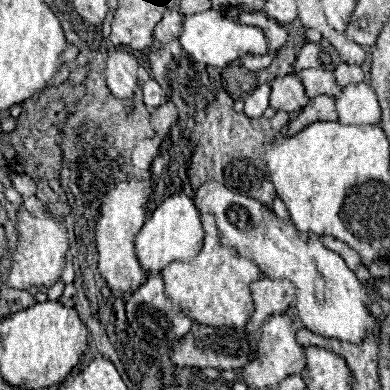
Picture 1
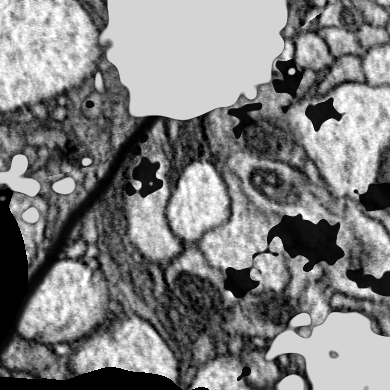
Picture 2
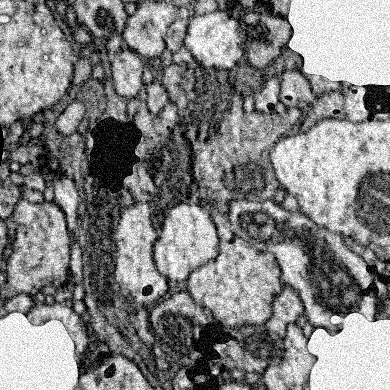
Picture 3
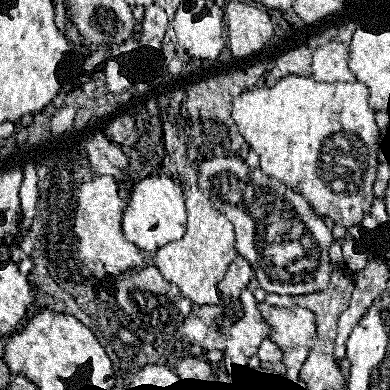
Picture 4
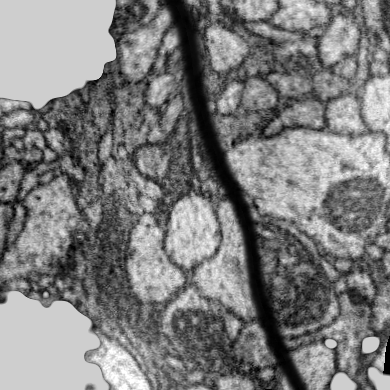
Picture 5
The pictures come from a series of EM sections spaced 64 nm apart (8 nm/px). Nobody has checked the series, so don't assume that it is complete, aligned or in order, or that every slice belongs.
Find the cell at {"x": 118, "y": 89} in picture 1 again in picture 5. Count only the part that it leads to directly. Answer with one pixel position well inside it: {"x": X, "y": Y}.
{"x": 138, "y": 47}

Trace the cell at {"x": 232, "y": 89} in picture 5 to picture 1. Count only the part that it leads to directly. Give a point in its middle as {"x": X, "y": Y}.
{"x": 257, "y": 104}

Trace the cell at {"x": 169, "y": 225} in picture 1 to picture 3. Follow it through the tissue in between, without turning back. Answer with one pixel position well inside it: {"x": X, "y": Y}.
{"x": 189, "y": 239}

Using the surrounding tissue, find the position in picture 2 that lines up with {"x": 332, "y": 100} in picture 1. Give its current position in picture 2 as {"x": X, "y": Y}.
{"x": 358, "y": 61}

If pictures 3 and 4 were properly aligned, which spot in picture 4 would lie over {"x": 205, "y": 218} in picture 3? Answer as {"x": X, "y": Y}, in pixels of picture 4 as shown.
{"x": 175, "y": 194}

